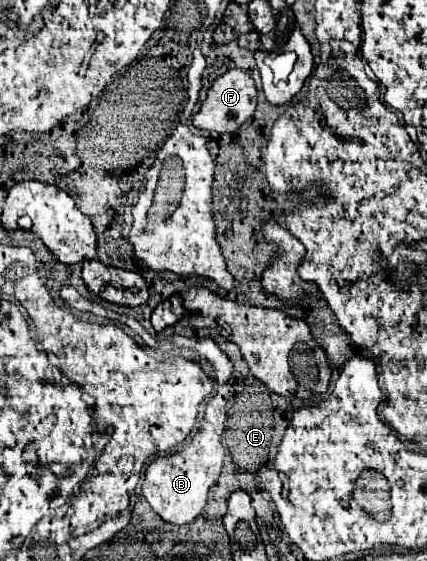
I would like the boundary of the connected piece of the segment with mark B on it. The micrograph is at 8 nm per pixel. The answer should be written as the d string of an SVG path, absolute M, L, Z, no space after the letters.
M224 395L218 401L216 399L210 401L210 405L206 407L206 417L202 419L200 429L196 431L192 441L172 455L156 457L144 473L142 493L148 499L150 507L166 523L186 525L203 513L208 498L206 493L218 481L218 475L220 475L222 463L224 463L224 453L226 453L226 449L220 441L220 435L224 429L224 409L222 407L224 407Z

